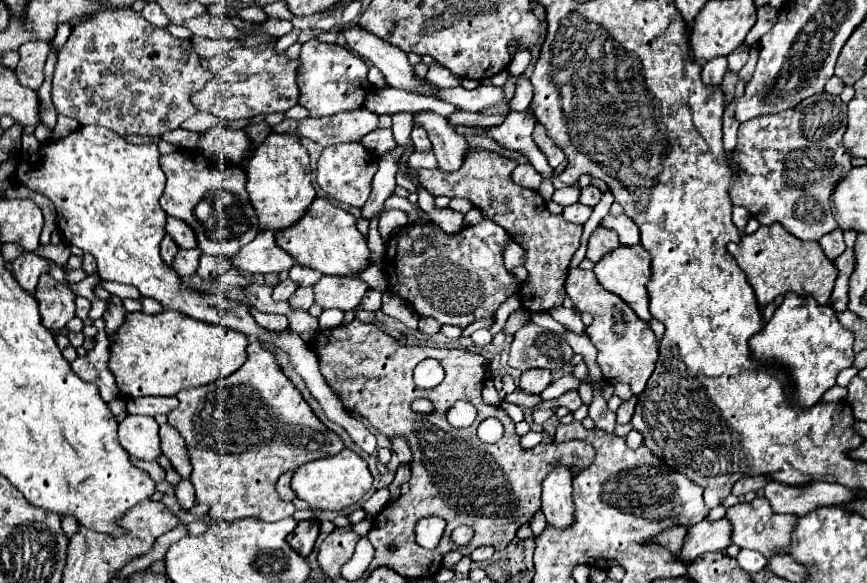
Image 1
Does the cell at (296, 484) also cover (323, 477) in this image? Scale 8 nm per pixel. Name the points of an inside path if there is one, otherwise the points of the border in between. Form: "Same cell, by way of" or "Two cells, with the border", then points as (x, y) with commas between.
Same cell, by way of (309, 482)

